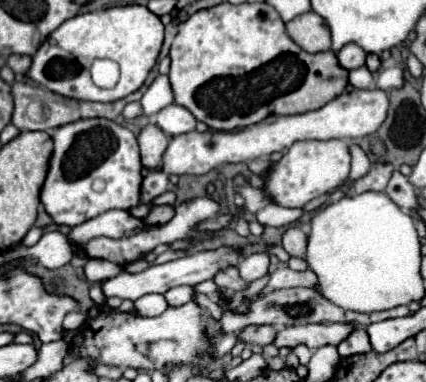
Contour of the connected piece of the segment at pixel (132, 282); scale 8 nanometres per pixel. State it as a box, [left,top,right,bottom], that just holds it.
[101,248,241,300]

